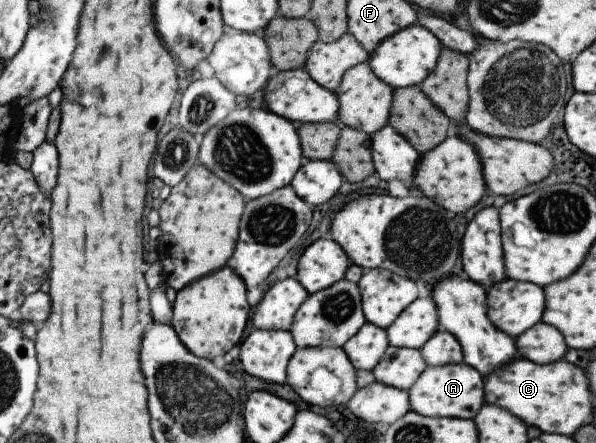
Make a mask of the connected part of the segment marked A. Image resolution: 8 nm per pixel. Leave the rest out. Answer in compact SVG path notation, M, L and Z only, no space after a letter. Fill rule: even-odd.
M466 363L427 366L408 391L410 411L430 418L474 420L484 401L484 381L476 369Z

